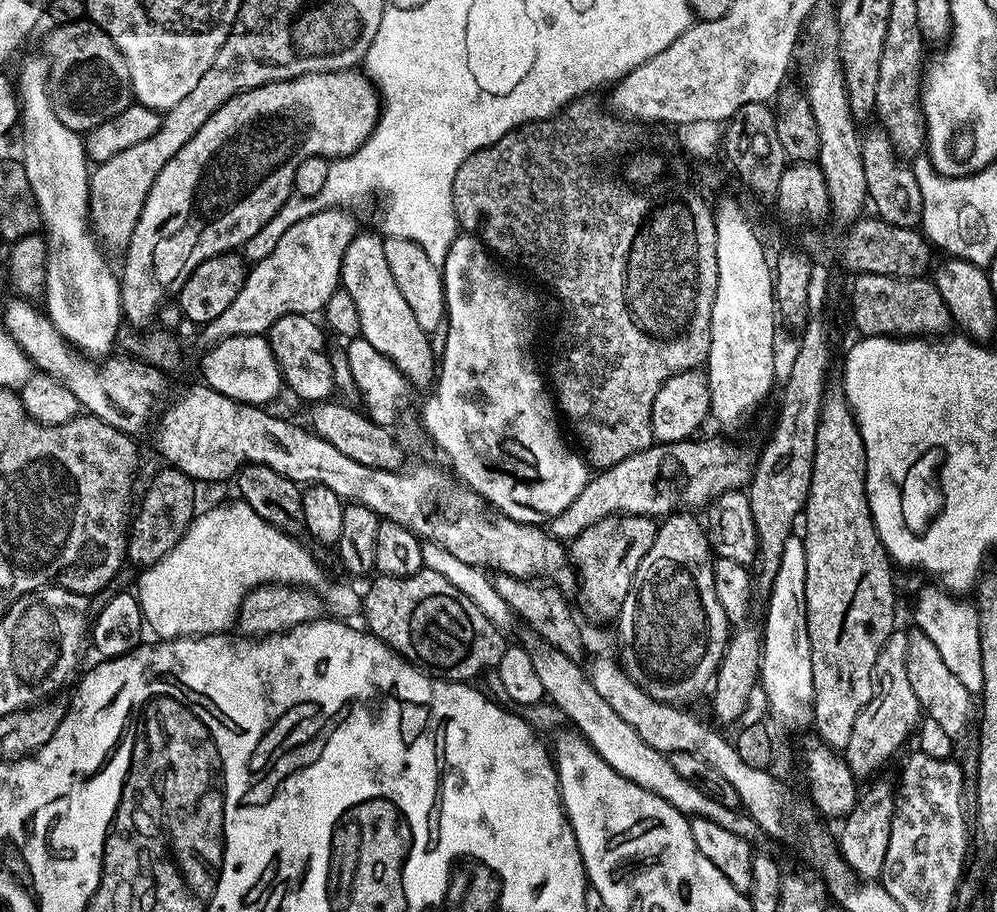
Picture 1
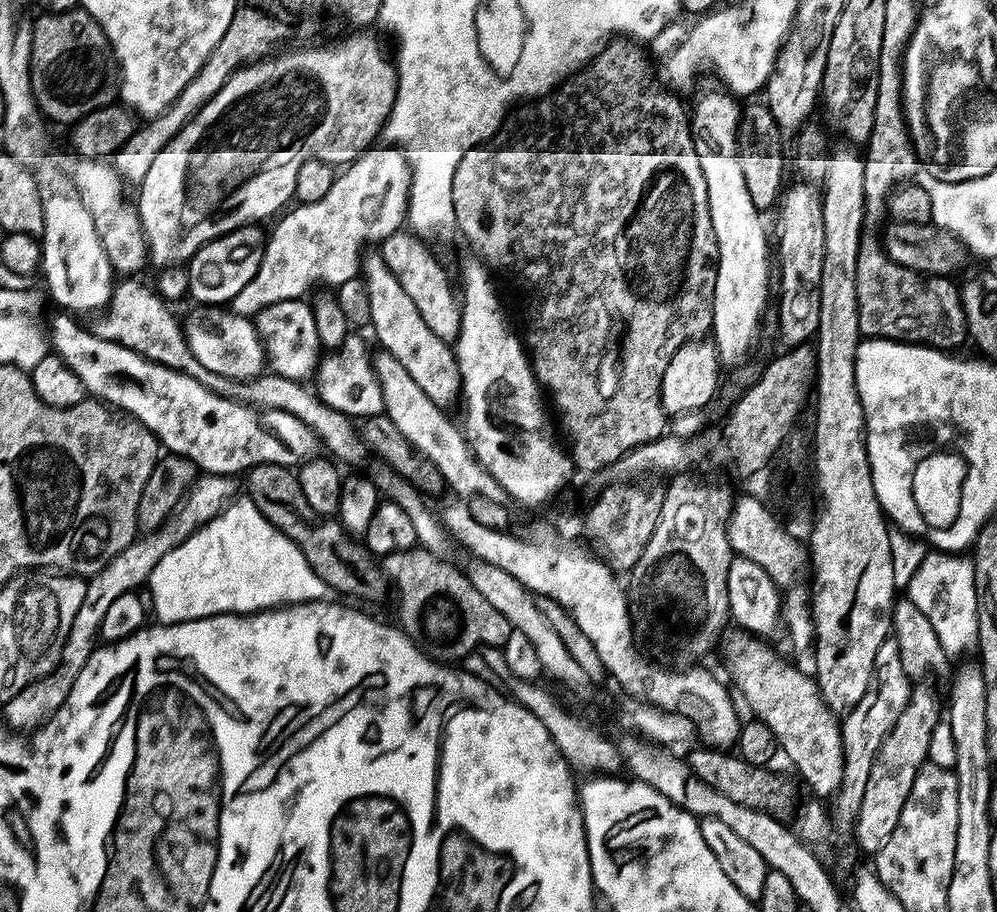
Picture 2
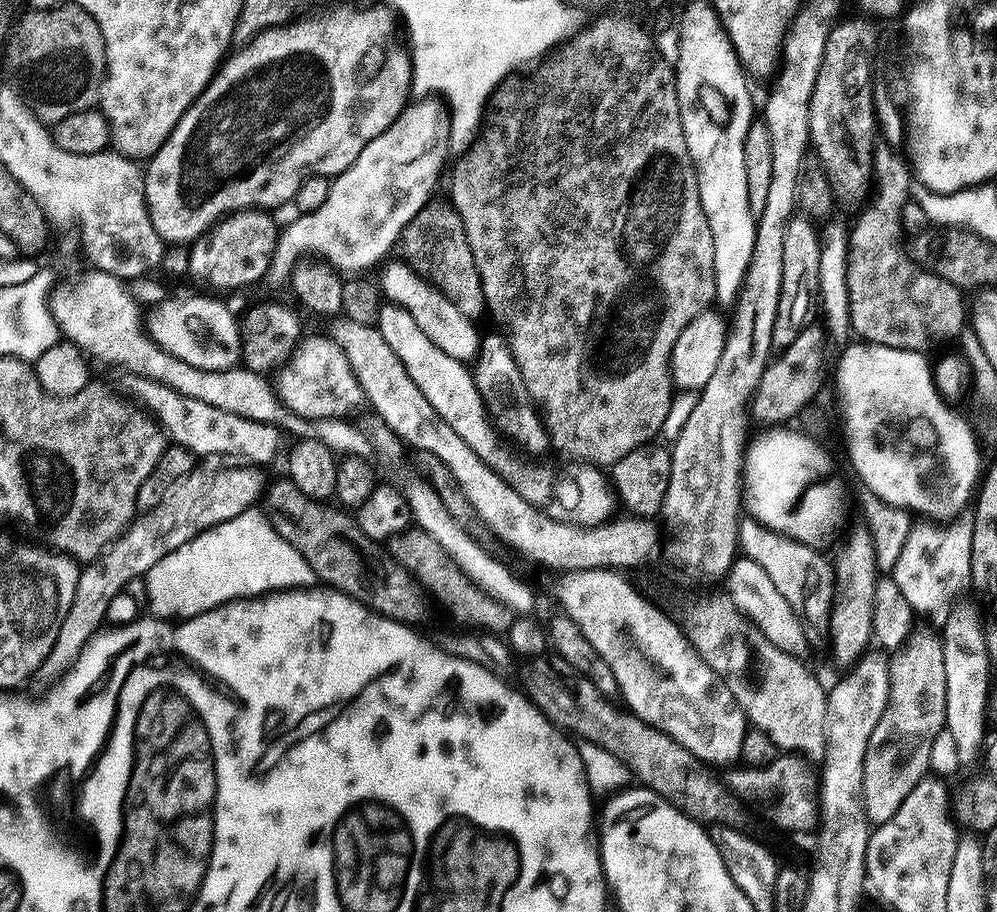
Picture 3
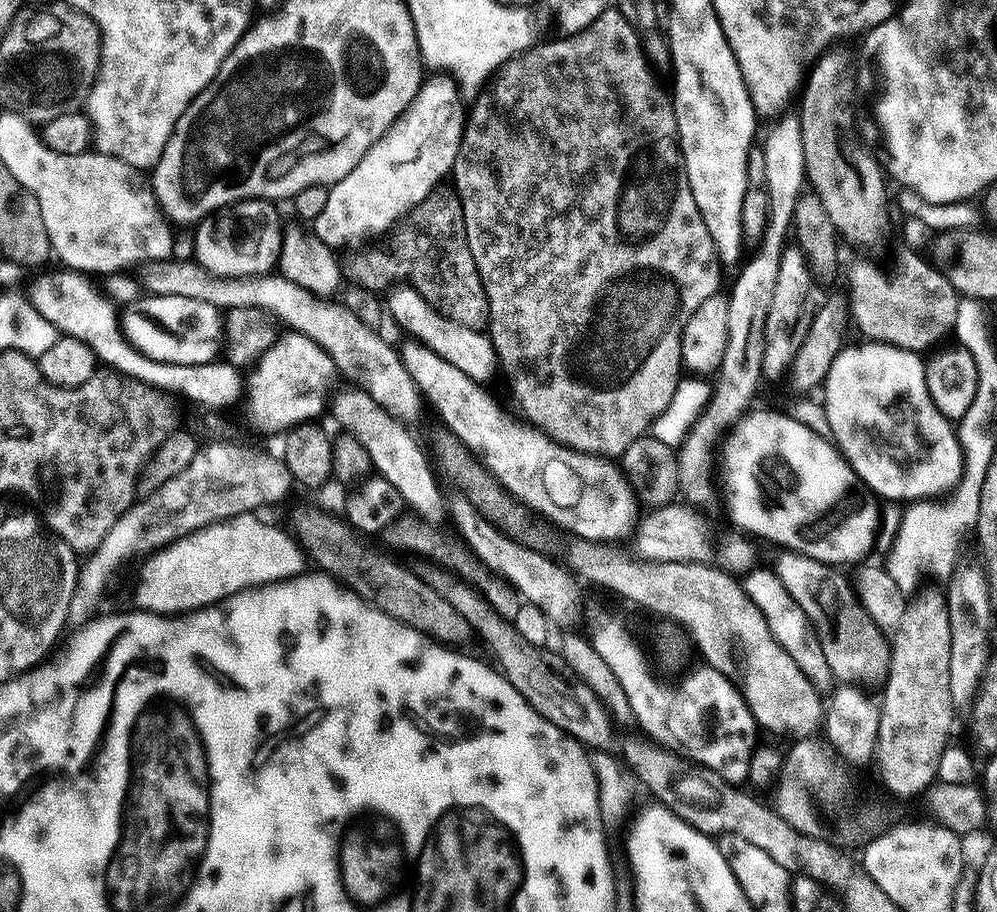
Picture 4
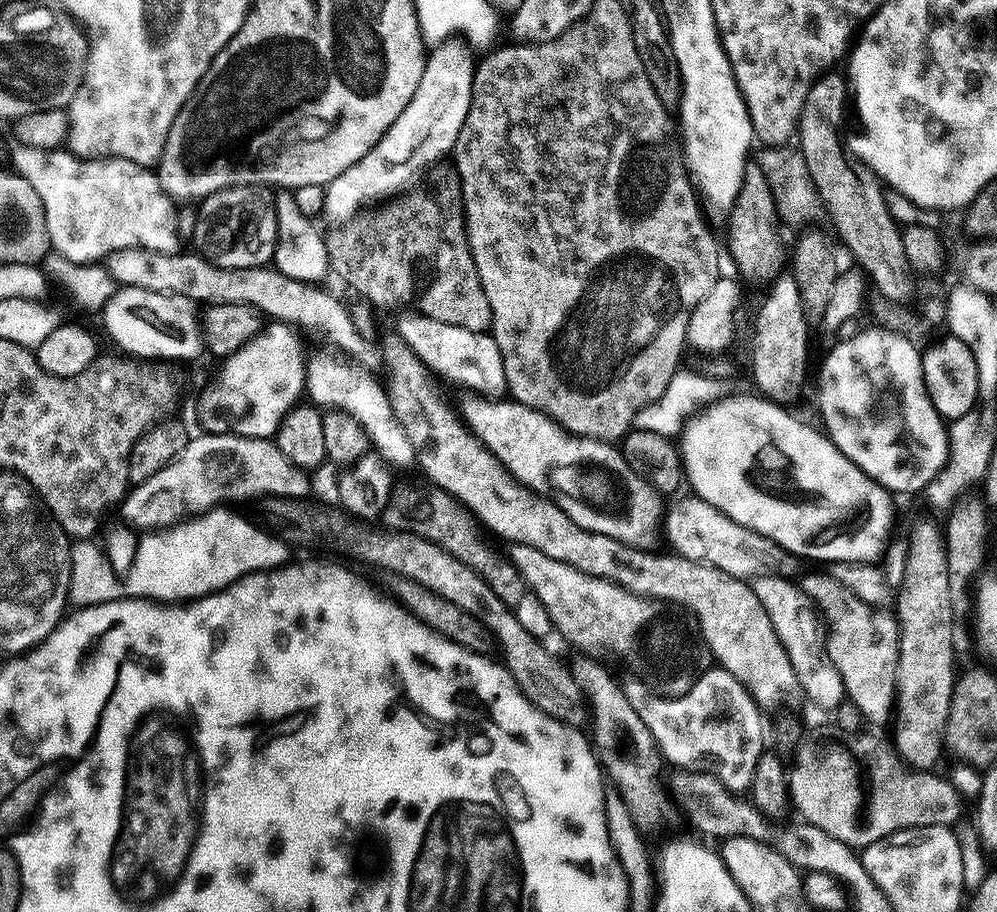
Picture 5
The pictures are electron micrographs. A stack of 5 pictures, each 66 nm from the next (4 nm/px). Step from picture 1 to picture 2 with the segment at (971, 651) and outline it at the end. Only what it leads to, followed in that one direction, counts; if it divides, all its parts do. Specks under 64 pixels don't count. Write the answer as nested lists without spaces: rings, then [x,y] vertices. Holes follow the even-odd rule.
[[[925,553],[920,563],[922,572],[922,596],[926,596],[926,606],[918,602],[914,606],[922,612],[932,626],[939,644],[945,653],[954,658],[979,645],[980,607],[976,594],[976,580],[969,565],[961,557],[951,553]]]

